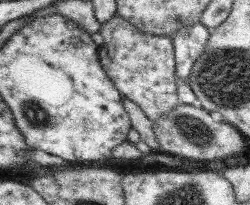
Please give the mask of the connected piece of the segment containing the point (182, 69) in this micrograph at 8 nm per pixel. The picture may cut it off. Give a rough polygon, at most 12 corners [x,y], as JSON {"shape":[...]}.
{"shape":[[201,23],[171,35],[175,77],[187,81],[203,57],[207,29]]}

